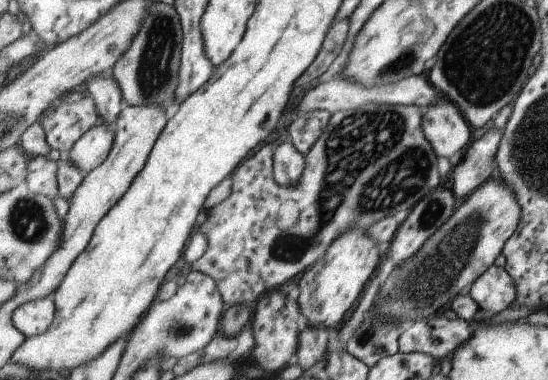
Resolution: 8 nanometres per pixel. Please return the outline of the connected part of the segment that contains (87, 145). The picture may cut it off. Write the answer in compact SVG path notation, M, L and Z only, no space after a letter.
M100 122L90 128L66 157L86 175L98 169L109 158L115 142L116 130Z

